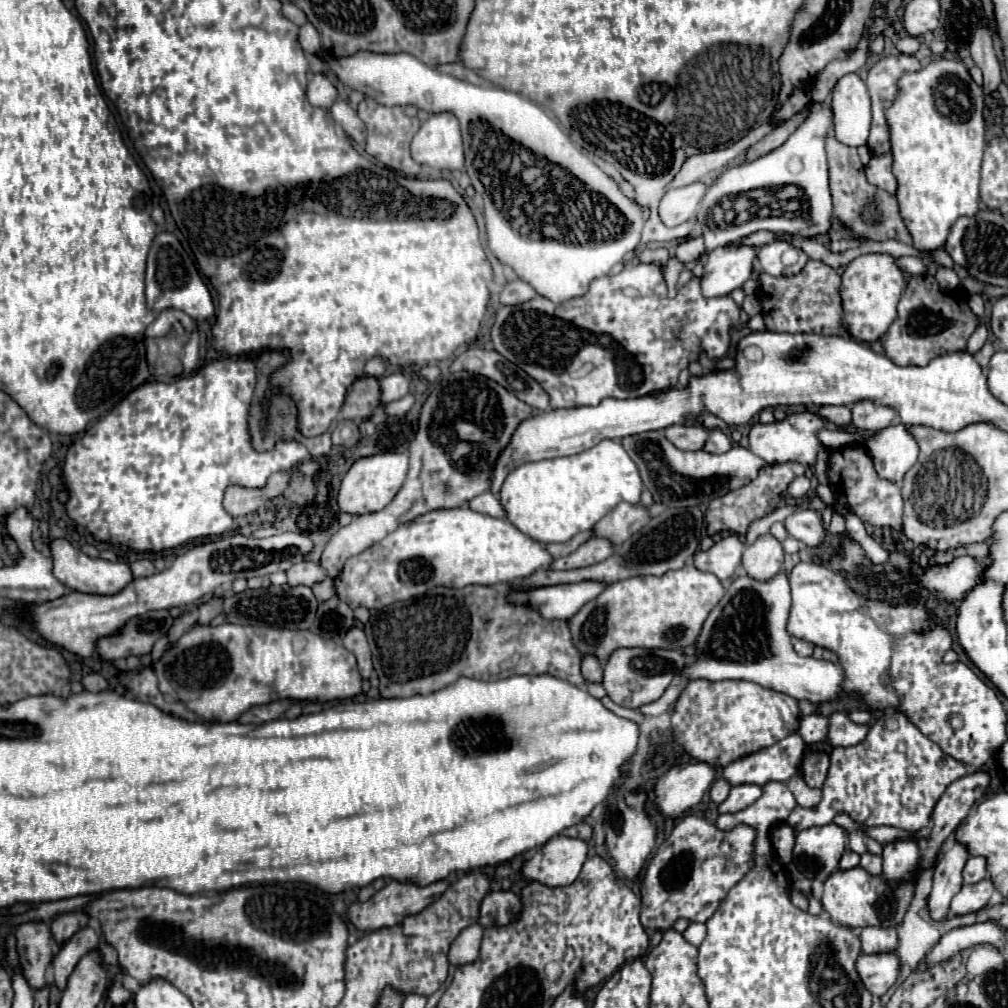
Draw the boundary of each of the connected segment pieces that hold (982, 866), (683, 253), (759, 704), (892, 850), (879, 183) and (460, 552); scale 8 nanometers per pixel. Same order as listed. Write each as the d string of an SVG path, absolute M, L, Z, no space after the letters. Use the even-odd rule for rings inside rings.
M971 857L963 869L963 880L966 884L975 884L987 877L987 861L983 857Z
M695 237L691 241L685 241L685 243L679 243L677 245L677 253L675 257L681 261L681 263L693 263L693 261L701 261L705 257L705 245L703 245L703 237Z
M695 679L689 681L687 687L683 689L683 693L679 695L673 711L671 711L671 739L673 743L681 745L693 759L697 761L707 761L707 763L715 763L719 767L725 767L727 763L753 753L757 749L769 747L781 739L785 739L787 735L791 735L797 731L801 721L801 709L797 699L789 697L789 695L781 695L777 691L765 691L765 687L757 685L757 683L749 683L749 681L707 681L707 679Z
M899 839L883 847L883 875L885 879L905 879L917 867L919 845L915 839Z
M875 155L871 157L869 165L865 167L865 175L867 181L883 191L887 191L891 197L897 197L897 179L891 171L891 155L881 155L881 159L877 159Z
M469 507L453 509L435 509L409 523L399 525L385 539L371 545L367 551L349 559L335 579L337 597L345 601L351 609L359 605L367 609L381 609L397 601L407 601L411 597L423 595L425 591L443 585L443 587L467 587L467 585L497 585L511 583L523 577L533 575L539 569L547 569L555 557L545 549L543 543L521 533L507 519L495 519L483 513L475 513Z

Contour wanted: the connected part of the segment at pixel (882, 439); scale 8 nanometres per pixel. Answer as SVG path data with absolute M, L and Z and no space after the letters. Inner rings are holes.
M889 425L867 441L867 451L881 479L901 483L903 475L917 461L917 443L905 425Z

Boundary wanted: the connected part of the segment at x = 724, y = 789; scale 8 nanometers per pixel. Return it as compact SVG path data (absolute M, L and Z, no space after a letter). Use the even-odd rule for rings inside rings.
M717 779L709 791L711 795L711 801L715 801L717 805L723 803L727 797L729 797L729 791L731 791L731 783L727 779Z

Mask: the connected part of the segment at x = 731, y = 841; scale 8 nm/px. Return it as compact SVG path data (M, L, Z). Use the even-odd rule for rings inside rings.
M687 815L677 821L671 835L657 849L653 859L649 861L645 875L641 879L641 925L645 929L671 929L677 919L689 919L705 923L713 911L719 907L721 899L727 895L729 887L733 887L749 867L753 867L753 829L751 827L735 827L733 831L719 831L715 825L707 823L701 817Z

